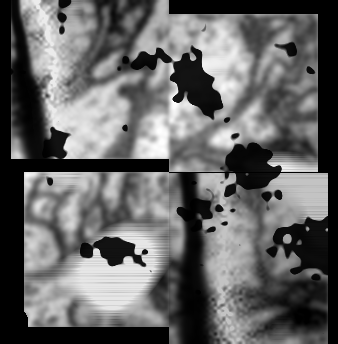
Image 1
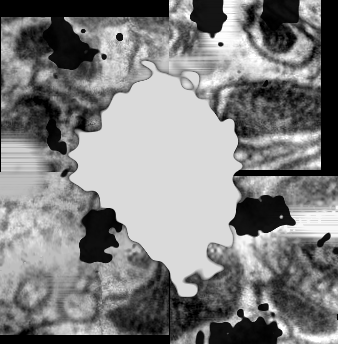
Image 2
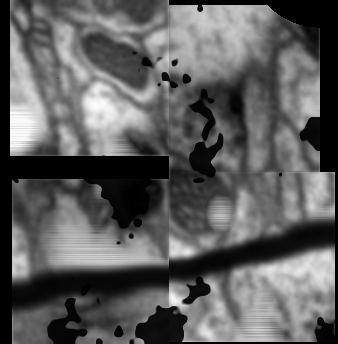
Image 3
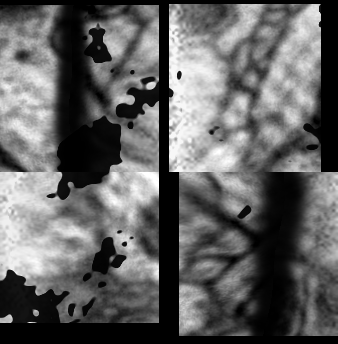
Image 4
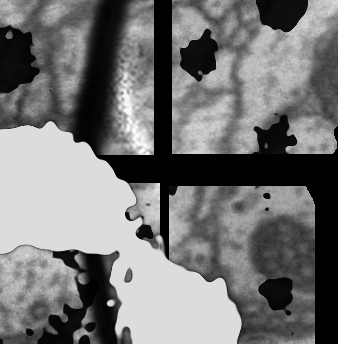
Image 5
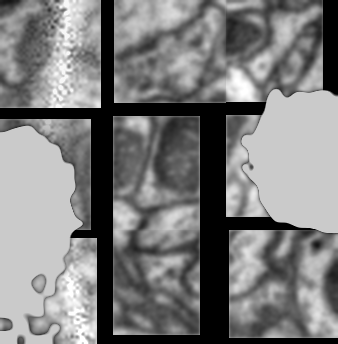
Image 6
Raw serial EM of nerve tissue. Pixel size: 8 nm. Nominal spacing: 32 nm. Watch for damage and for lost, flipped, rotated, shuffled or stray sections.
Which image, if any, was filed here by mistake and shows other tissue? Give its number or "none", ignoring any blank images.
2

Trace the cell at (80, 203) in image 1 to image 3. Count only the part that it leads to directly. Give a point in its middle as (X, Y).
(315, 186)

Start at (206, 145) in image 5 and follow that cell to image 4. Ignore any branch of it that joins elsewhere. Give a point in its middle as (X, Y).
(41, 193)

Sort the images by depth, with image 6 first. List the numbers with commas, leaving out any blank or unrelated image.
6, 5, 4, 3, 1

